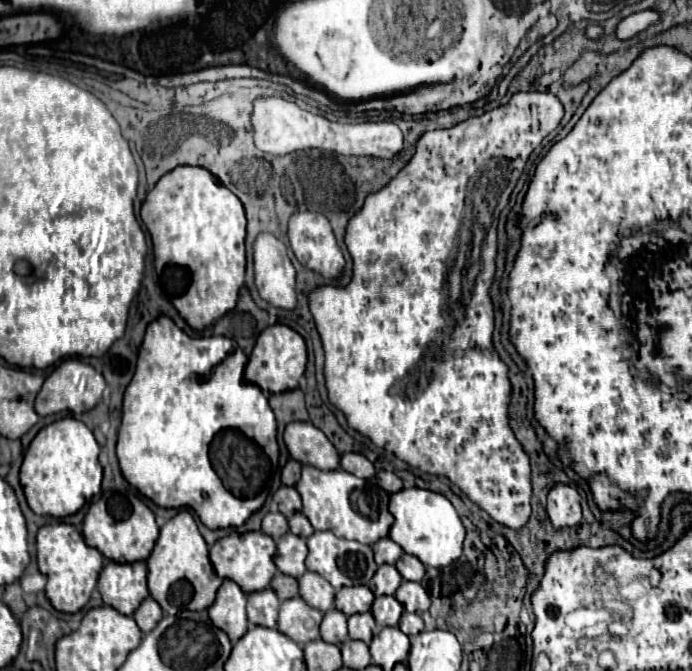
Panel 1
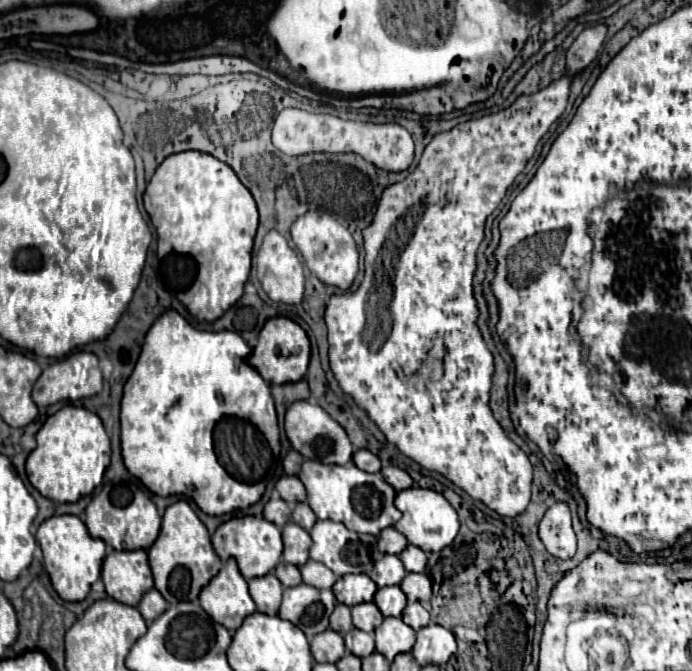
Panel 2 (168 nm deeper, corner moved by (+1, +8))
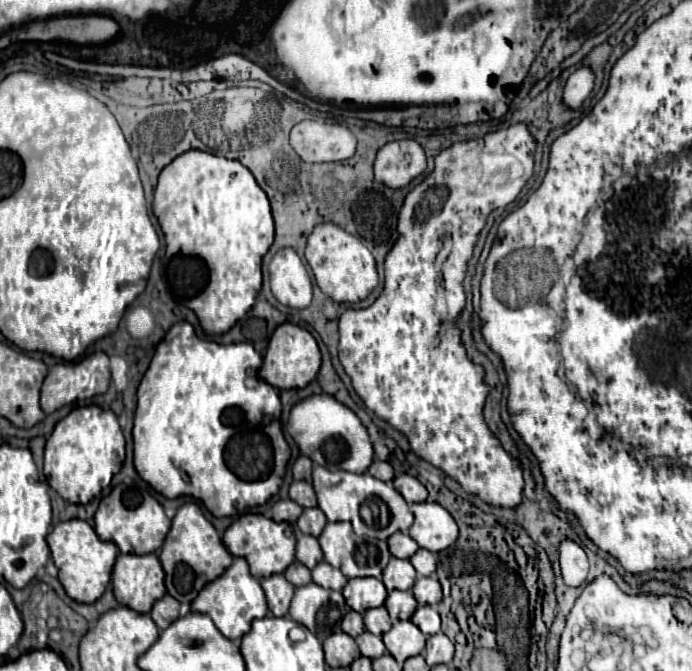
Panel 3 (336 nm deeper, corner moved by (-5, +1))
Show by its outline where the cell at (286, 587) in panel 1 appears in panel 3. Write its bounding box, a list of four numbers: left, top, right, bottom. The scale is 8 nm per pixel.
[284,560,312,586]

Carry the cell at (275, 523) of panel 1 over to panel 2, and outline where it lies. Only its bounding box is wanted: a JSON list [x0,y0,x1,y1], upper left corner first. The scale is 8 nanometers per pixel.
[264,497,292,527]

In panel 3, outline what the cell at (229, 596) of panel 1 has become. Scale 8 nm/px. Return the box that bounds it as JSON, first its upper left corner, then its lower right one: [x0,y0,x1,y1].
[190,558,268,640]

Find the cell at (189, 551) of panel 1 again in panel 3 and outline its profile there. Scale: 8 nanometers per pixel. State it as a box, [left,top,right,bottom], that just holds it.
[160,502,232,604]

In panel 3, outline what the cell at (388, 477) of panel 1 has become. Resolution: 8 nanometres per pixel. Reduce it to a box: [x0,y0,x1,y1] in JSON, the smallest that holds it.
[392,474,428,504]

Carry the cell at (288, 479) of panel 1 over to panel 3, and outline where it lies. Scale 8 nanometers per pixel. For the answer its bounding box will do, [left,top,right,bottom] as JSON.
[292,456,312,480]

